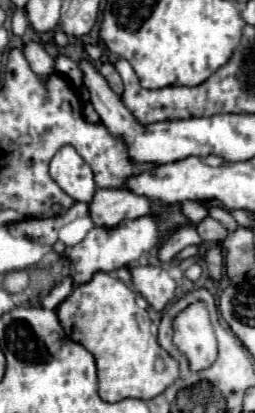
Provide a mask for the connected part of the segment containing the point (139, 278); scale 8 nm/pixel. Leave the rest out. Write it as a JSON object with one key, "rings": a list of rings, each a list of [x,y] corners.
{"rings":[[[135,266],[131,268],[131,276],[133,276],[133,284],[139,290],[139,294],[157,312],[161,312],[177,296],[177,282],[169,278],[167,270],[159,266]]]}

